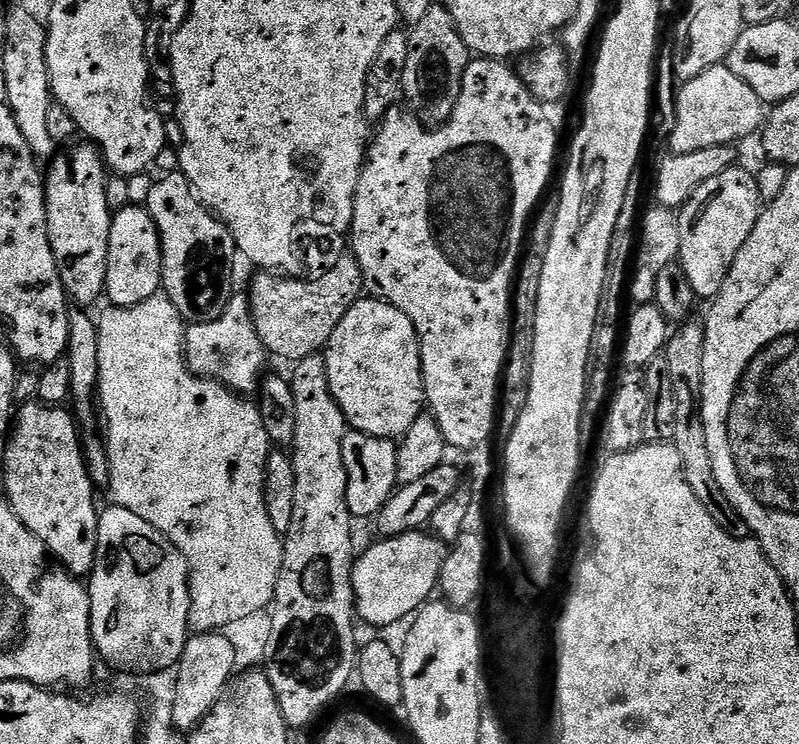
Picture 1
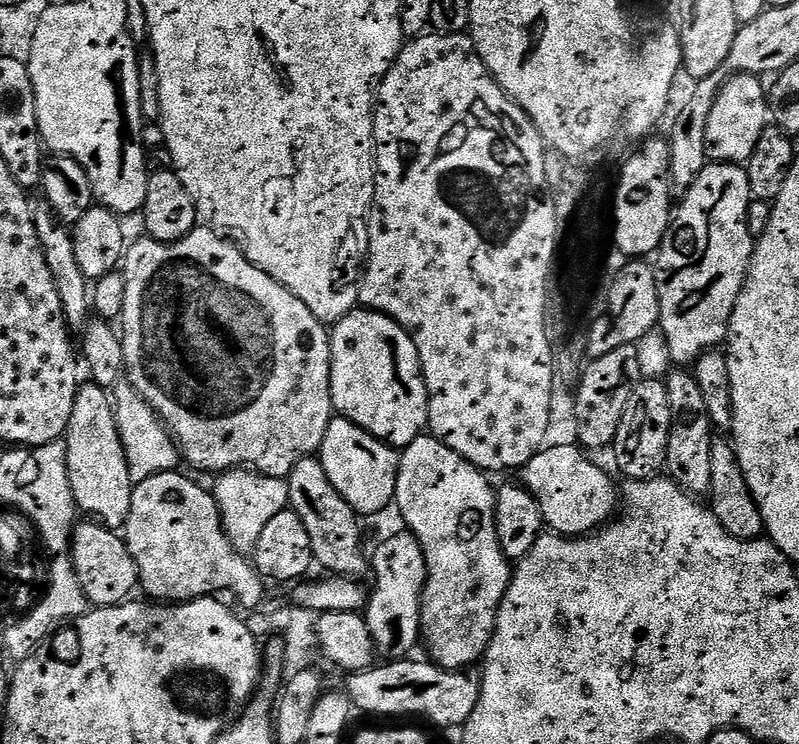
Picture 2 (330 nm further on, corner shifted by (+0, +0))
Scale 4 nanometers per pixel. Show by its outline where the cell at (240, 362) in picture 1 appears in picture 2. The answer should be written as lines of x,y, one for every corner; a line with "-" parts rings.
197,226
192,229
190,234
186,234
180,240
175,240
169,244
163,244
151,238
143,238
137,244
129,243
124,253
122,261
122,271
124,273
124,281
126,282
126,302
124,309
119,316
119,323
124,323
122,327
122,339
124,342
124,371
126,373
127,383
131,384
135,392
140,395
150,407
154,409
157,416
164,421
165,428
172,433
185,461
189,460
196,468
201,468
204,472
216,472
215,474
223,474
233,470
251,470
260,472
264,476
273,476
279,480
285,479
290,470
294,470
294,466
298,466
300,460
319,453
322,446
322,438
326,438
326,430
330,426
334,409
332,407
332,395
330,394
330,362
332,361
332,341
330,332
325,325
321,324
318,318
314,318
314,314
310,314
310,310
306,310
306,306
302,302
298,302
298,298
294,298
294,294
290,294
290,290
286,290
286,286
282,286
278,282
274,282
274,278
270,278
270,274
266,274
262,270
258,270
258,266
254,266
243,254
243,251
231,239
225,238
217,229
211,226

